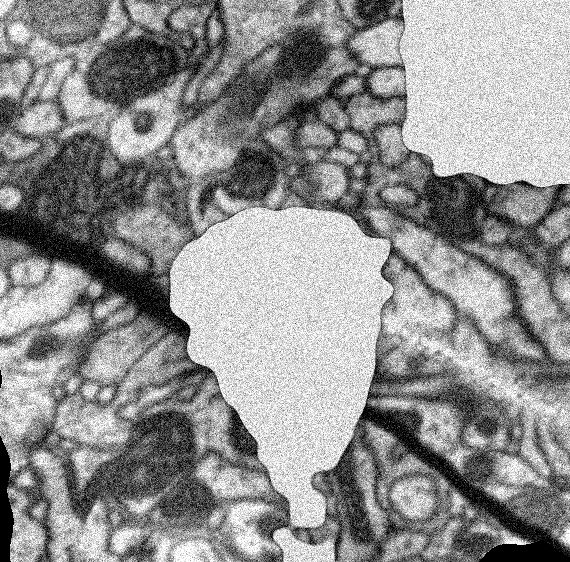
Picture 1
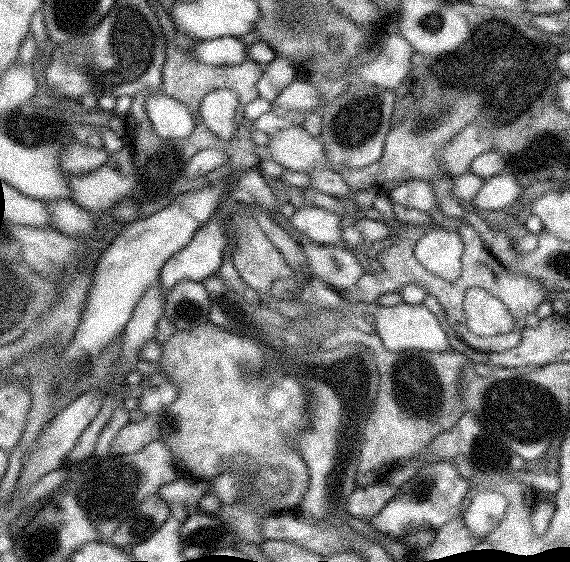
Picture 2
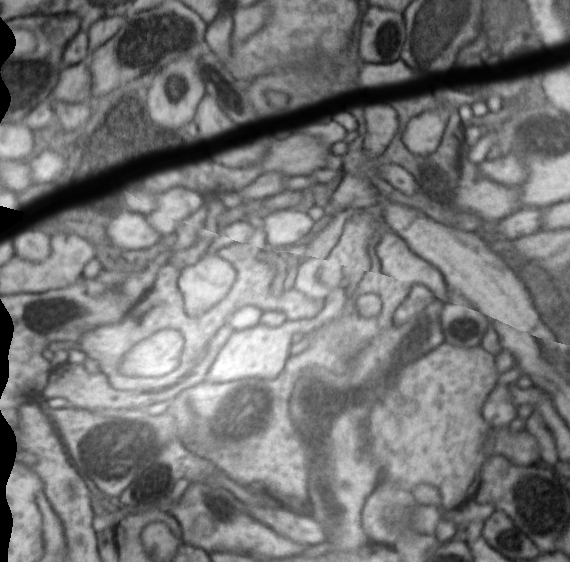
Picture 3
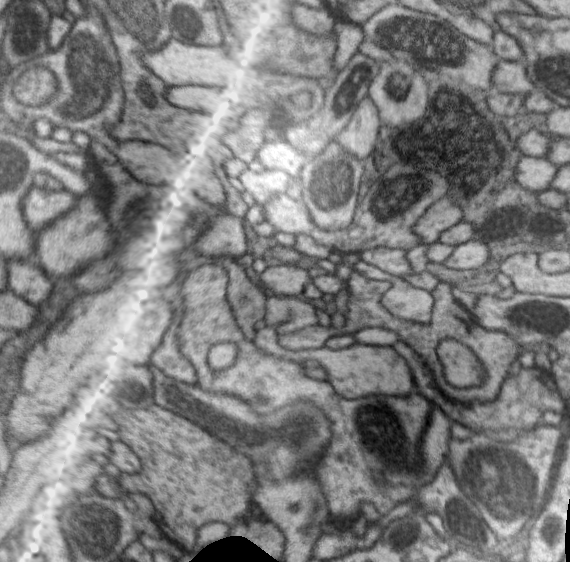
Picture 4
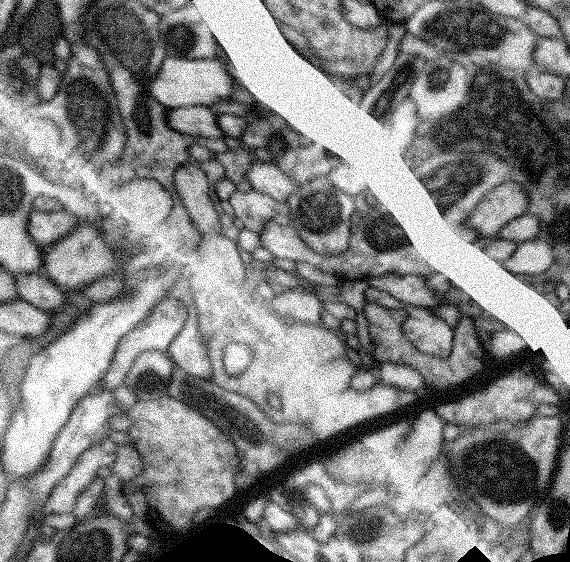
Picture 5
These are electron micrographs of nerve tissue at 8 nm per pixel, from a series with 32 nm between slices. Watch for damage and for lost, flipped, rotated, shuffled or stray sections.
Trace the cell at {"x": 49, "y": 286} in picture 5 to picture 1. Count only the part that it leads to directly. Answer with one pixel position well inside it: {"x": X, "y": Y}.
{"x": 559, "y": 224}

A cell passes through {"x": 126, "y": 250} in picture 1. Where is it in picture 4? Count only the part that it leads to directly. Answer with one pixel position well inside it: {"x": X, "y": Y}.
{"x": 441, "y": 216}

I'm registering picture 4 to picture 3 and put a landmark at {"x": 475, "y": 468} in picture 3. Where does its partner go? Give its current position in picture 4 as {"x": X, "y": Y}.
{"x": 158, "y": 507}

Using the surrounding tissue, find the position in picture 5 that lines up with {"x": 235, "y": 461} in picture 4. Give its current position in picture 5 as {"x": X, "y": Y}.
{"x": 234, "y": 451}

